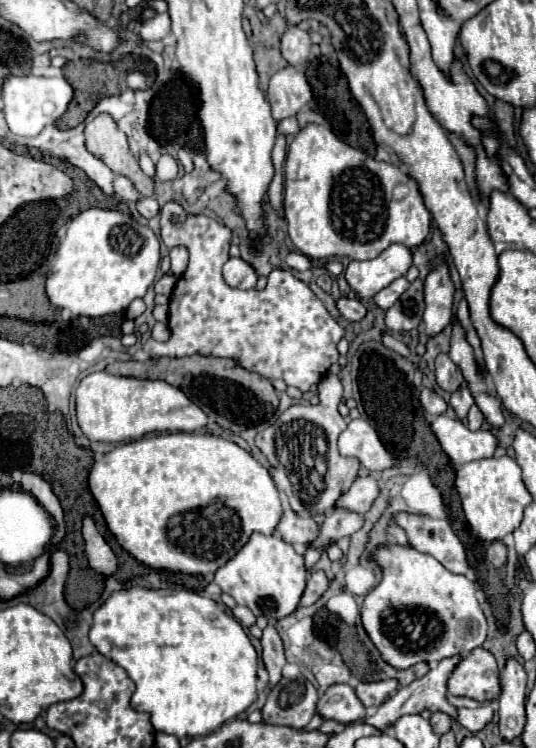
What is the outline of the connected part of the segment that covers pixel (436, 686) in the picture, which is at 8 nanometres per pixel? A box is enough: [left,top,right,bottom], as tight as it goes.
[365,657,461,729]

